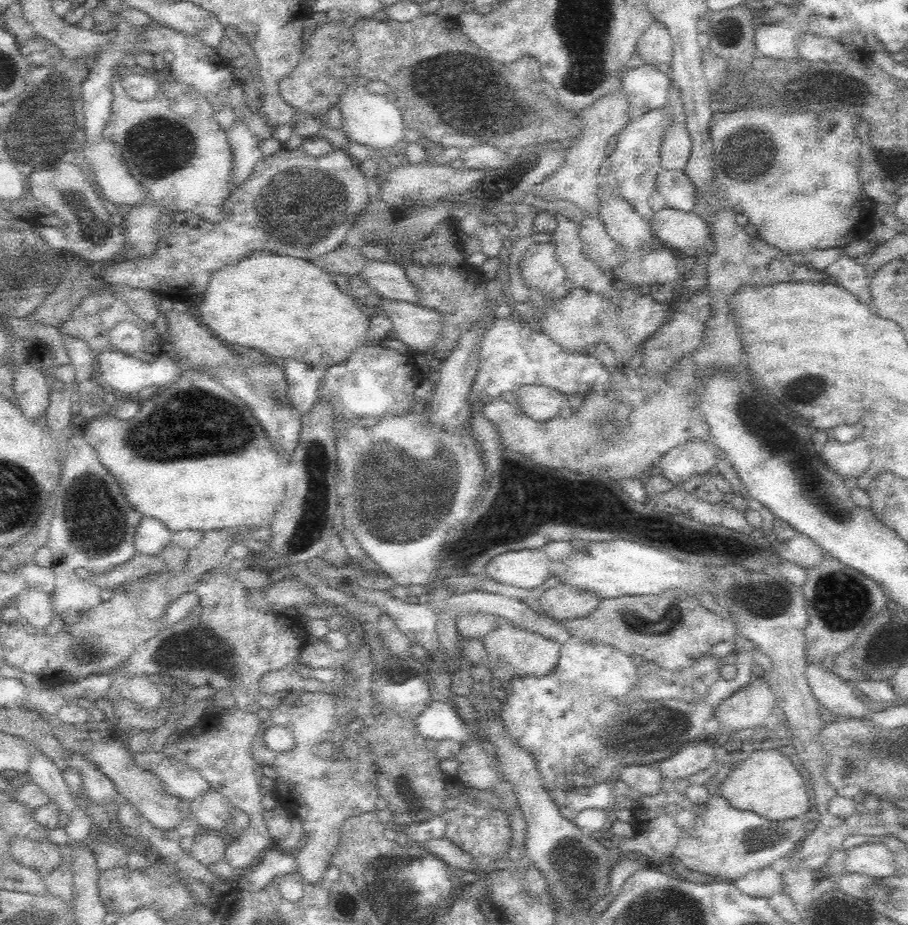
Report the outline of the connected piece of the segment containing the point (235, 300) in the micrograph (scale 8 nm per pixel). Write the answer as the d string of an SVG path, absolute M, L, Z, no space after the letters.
M256 252L236 266L224 266L212 274L212 280L204 292L204 302L198 306L200 322L218 340L256 348L268 356L302 360L318 370L328 372L332 366L344 364L358 346L366 344L364 336L368 332L368 322L372 320L370 314L364 314L362 308L356 306L356 300L338 288L344 290L344 286L336 286L330 280L328 272L320 270L308 260Z

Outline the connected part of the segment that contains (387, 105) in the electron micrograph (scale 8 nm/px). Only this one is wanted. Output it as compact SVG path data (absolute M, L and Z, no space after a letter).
M366 80L348 84L346 90L342 92L340 100L336 102L336 108L340 108L340 114L342 114L344 134L348 136L350 142L360 142L360 144L366 144L372 148L392 150L392 146L396 142L404 140L404 134L406 134L406 126L402 122L402 112L386 96L372 94L366 86L368 86Z

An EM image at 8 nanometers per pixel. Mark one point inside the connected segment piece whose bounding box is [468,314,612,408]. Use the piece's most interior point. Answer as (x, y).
(512, 356)

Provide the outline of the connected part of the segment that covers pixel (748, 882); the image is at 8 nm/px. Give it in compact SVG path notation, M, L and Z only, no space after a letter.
M768 866L764 870L740 876L736 882L738 890L742 890L744 894L752 896L752 898L768 898L772 894L778 894L784 890L784 874L776 870L778 866Z

